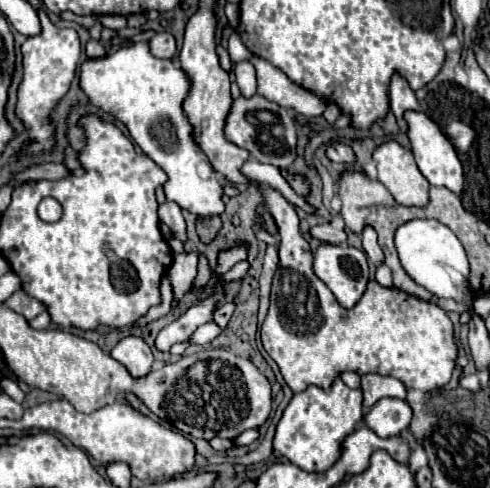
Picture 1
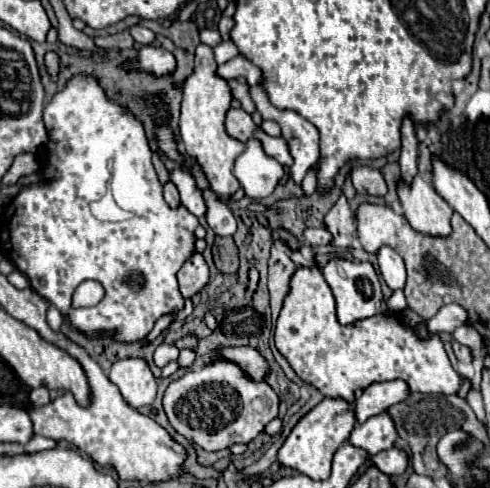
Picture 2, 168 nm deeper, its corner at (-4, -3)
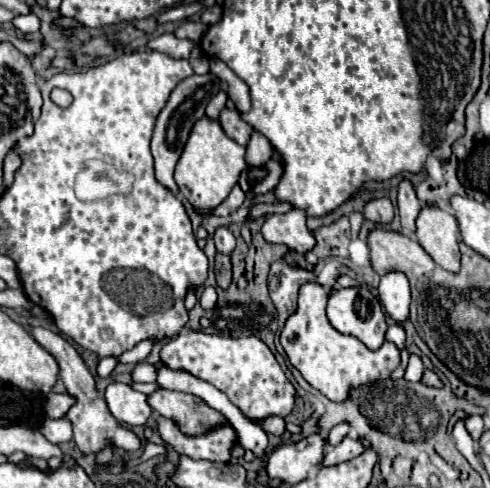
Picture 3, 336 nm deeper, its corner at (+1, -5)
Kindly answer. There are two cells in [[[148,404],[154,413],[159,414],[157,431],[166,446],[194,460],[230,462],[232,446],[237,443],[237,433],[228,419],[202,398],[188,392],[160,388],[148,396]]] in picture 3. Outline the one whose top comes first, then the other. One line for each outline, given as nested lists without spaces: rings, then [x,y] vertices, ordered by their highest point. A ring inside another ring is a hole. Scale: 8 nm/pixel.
[[[160,388],[148,396],[148,404],[154,413],[172,420],[188,437],[209,434],[228,423],[222,413],[188,392]]]
[[[159,416],[157,422],[157,431],[165,445],[171,446],[182,456],[194,460],[230,462],[232,446],[237,443],[237,433],[229,423],[209,434],[188,437],[170,419]]]

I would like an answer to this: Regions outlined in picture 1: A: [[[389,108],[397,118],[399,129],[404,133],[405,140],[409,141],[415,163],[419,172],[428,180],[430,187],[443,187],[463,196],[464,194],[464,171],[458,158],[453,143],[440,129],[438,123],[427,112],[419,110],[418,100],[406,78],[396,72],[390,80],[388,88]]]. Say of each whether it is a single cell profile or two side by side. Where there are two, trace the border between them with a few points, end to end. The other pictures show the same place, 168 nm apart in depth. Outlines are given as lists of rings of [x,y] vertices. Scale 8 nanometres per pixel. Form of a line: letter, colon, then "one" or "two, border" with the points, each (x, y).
A: two, border (418, 109), (407, 109), (403, 113), (406, 127), (404, 132)

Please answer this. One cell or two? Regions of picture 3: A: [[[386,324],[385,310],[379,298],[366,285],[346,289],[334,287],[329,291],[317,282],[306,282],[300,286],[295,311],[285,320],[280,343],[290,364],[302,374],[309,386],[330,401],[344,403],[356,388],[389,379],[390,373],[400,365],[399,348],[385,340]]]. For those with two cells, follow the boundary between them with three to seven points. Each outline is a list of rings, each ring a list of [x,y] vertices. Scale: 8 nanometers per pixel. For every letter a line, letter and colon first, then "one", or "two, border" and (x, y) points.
A: two, border (330, 291), (326, 299), (326, 315), (339, 332), (355, 336), (373, 349), (384, 339)

